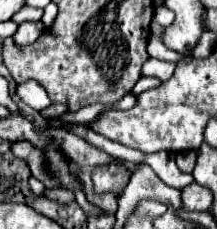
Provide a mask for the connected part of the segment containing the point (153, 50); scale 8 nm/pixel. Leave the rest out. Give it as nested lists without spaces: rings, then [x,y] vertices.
[[[154,25],[154,27],[152,27],[150,43],[147,45],[148,55],[154,57],[154,59],[177,63],[182,59],[182,53],[174,53],[174,51],[170,51],[170,49],[160,41],[160,35],[156,35],[158,31],[162,31],[162,27],[160,27],[160,25]]]

